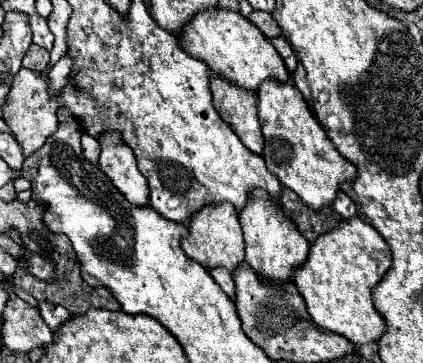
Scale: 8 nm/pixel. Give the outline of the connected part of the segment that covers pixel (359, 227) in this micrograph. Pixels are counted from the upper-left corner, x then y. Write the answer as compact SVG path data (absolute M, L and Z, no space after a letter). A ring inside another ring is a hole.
M359 216L343 220L319 236L311 244L307 260L293 272L293 282L303 296L313 322L319 328L345 336L353 344L369 344L379 340L385 330L385 320L373 308L371 294L391 268L389 254L387 242Z

